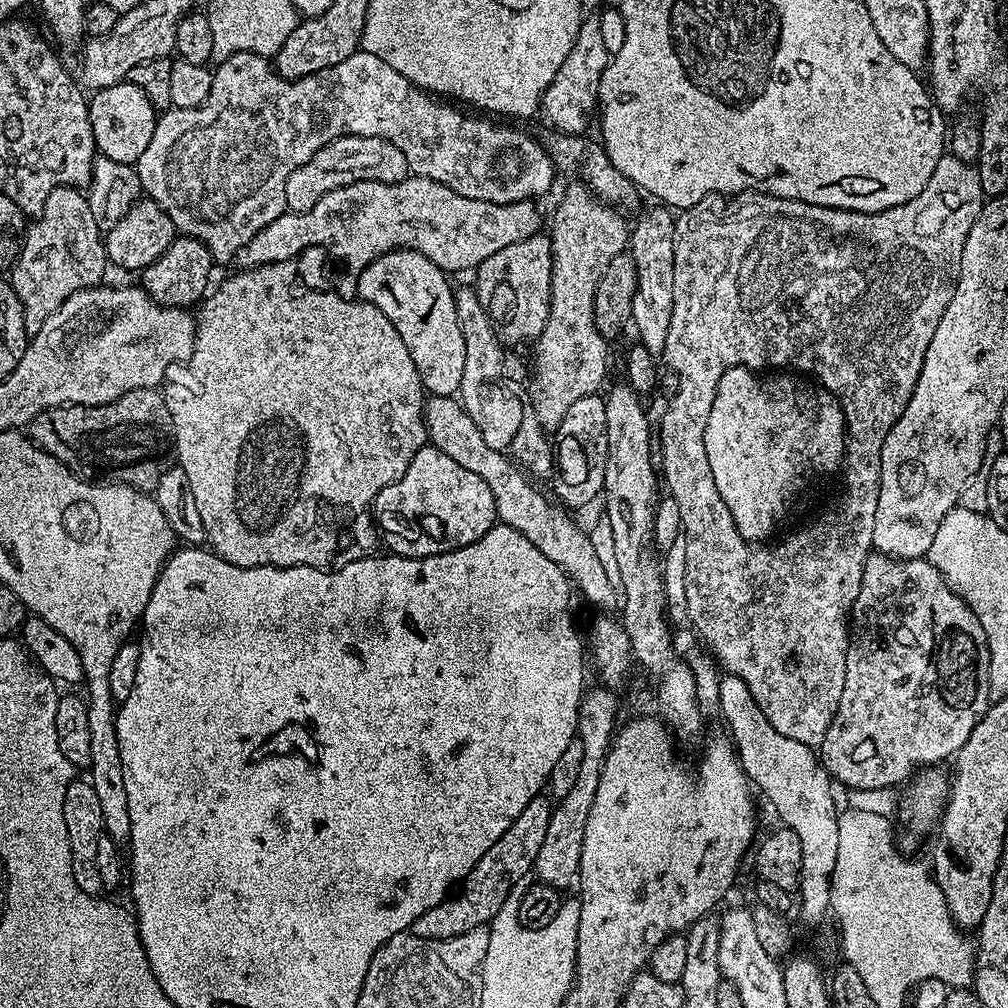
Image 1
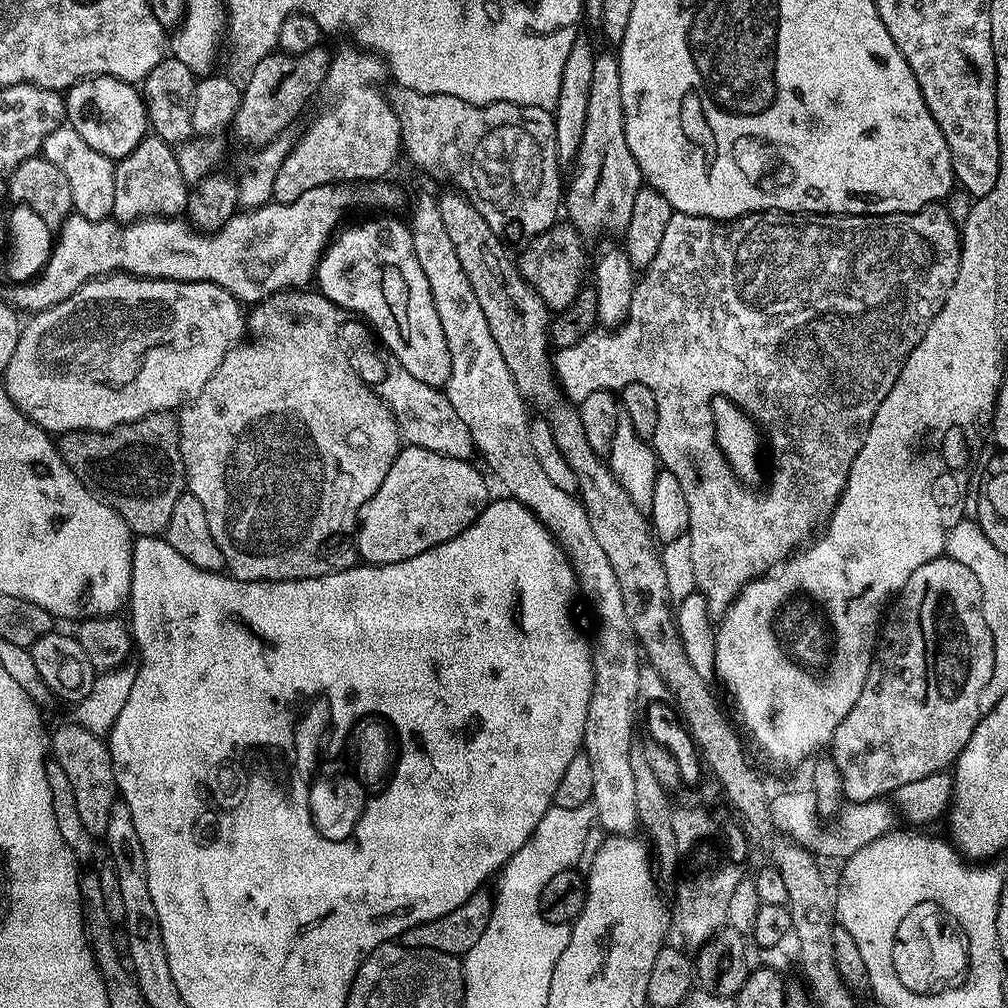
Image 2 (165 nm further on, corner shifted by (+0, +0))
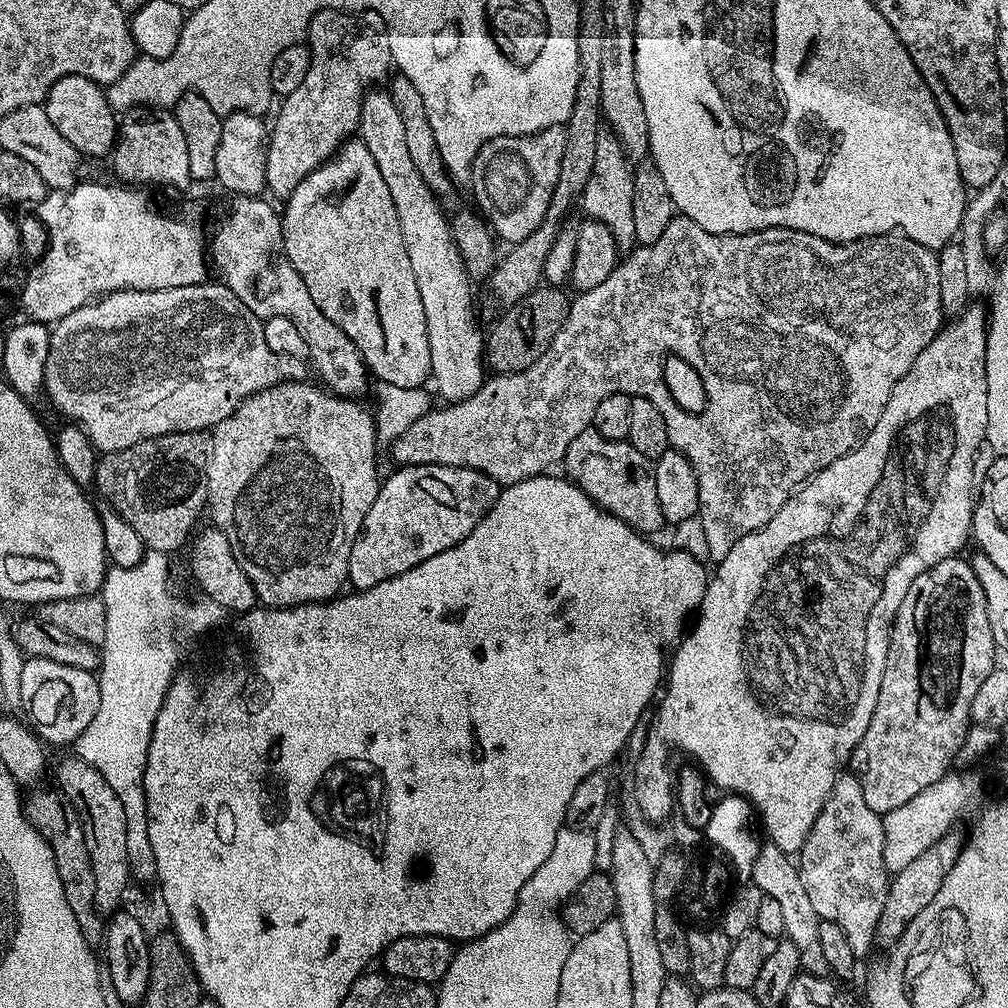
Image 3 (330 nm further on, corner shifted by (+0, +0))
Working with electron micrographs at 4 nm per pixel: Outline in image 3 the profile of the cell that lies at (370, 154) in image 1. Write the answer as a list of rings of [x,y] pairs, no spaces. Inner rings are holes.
[[[331,8],[314,14],[308,27],[306,43],[310,50],[310,70],[306,70],[302,86],[298,86],[294,94],[283,97],[281,104],[284,105],[276,116],[276,125],[271,125],[268,137],[266,188],[269,193],[272,191],[280,202],[287,201],[288,196],[298,190],[298,182],[302,182],[302,178],[306,178],[318,166],[332,159],[345,140],[357,135],[365,96],[377,86],[383,85],[394,68],[388,27],[376,12],[355,14],[336,12]]]

